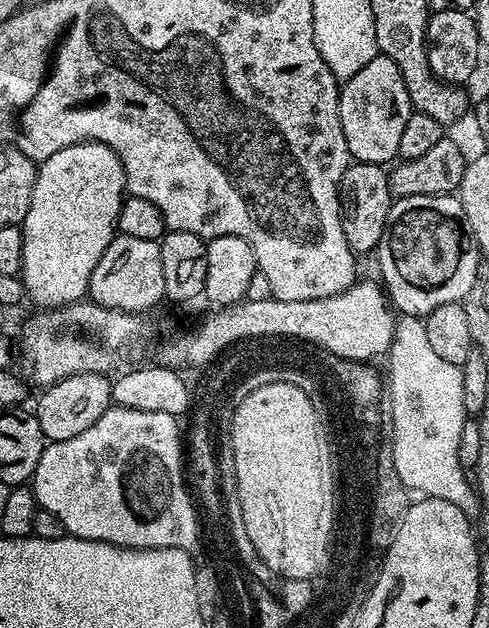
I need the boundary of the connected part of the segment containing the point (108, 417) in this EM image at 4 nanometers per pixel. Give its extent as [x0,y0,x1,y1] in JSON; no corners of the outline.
[32,405,200,551]

